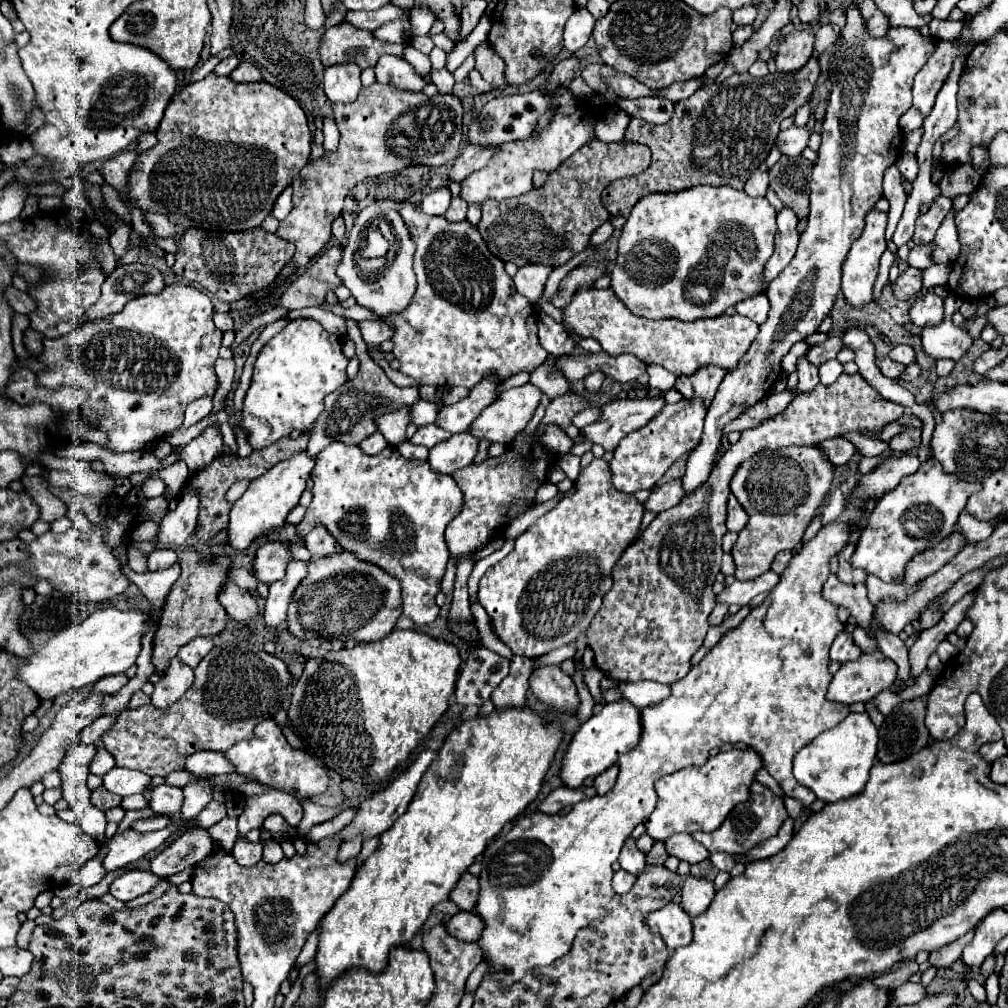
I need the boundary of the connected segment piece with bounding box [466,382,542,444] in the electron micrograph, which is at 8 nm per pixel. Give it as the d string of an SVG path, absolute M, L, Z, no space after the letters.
M530 382L520 388L510 388L478 416L466 432L478 440L488 440L490 444L510 444L530 422L540 396L542 390Z

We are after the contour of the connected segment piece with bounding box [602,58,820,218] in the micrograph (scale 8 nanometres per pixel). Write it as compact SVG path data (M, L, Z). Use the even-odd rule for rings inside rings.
M810 58L798 72L774 72L768 74L764 78L754 78L750 74L732 74L730 78L726 78L726 84L710 84L706 88L696 90L688 100L680 100L676 102L676 110L672 114L672 118L666 124L648 124L640 118L632 118L624 140L628 142L640 142L646 144L652 150L652 164L640 174L640 176L632 176L632 178L622 178L612 182L606 190L604 190L604 204L608 208L608 212L612 216L628 216L632 206L646 194L652 192L678 192L678 190L686 190L698 184L708 184L708 186L732 186L736 190L742 190L746 180L750 178L750 174L766 160L766 156L770 154L776 134L780 132L780 122L788 116L792 116L802 104L808 102L808 94L812 94L814 90L814 82L820 76L820 62L818 58ZM708 128L712 128L712 142L708 144L708 148L704 148L704 138L708 134ZM740 140L740 150L732 148L732 144L736 146ZM710 150L716 150L716 154L708 154Z

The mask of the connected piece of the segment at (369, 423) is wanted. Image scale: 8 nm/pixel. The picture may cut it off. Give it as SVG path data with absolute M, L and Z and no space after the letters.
M346 320L347 336L356 344L356 354L360 358L360 372L354 380L350 380L344 388L340 388L340 392L332 392L326 396L324 404L324 412L316 418L314 430L310 434L310 442L306 452L316 456L318 452L322 452L328 444L332 442L344 442L344 444L360 444L364 438L368 438L370 434L374 434L378 430L376 426L376 418L384 416L388 412L394 412L398 408L408 408L412 404L416 404L420 400L420 392L414 386L408 388L398 388L388 376L386 372L368 356L368 348L364 344L361 331L356 321Z

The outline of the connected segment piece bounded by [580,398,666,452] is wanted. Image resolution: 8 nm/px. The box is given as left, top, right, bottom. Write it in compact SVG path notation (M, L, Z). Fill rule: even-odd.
M664 398L614 400L602 406L604 416L596 424L590 424L580 432L586 440L600 444L606 452L614 452L614 448L626 434L646 426L654 416L662 412L664 406L666 406Z

